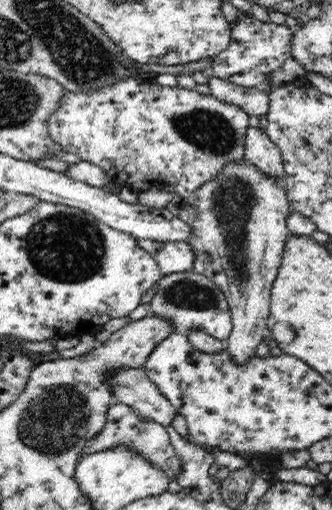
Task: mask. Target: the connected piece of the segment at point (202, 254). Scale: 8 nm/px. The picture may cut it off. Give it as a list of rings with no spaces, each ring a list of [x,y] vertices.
[[[244,159],[225,163],[213,179],[179,202],[177,218],[187,222],[191,228],[187,244],[195,252],[192,269],[217,285],[229,305],[232,329],[225,341],[225,353],[230,356],[235,366],[242,366],[251,361],[255,357],[256,349],[264,341],[263,331],[268,327],[273,281],[277,278],[281,265],[284,243],[291,235],[287,217],[293,211],[283,177],[271,177]]]

